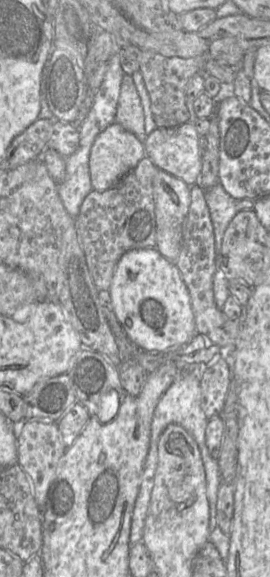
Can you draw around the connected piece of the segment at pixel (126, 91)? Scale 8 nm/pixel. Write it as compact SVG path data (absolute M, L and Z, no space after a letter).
M125 74L122 79L115 122L145 142L148 135L144 128L144 111L132 75Z

